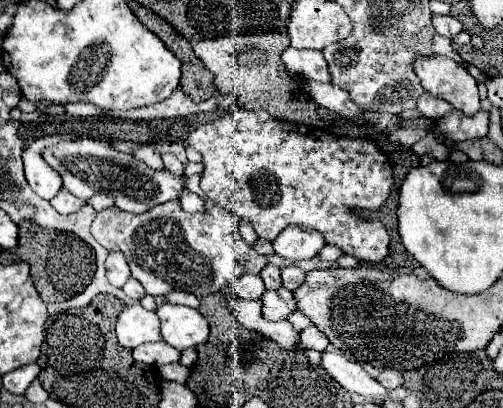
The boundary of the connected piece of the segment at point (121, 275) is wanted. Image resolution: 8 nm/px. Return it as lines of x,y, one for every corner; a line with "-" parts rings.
110,251
106,257
106,277
114,287
122,287
130,277
128,263
120,251

